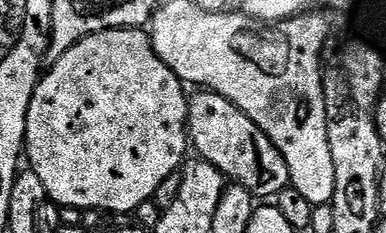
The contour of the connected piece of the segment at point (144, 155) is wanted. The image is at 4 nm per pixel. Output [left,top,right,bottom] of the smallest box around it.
[24,28,190,213]

